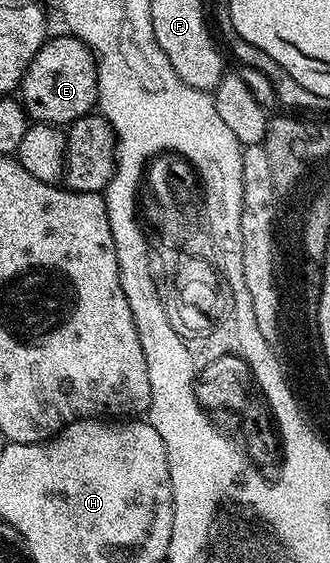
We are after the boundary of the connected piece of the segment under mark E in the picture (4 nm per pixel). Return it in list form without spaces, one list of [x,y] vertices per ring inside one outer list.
[[[69,33],[47,38],[20,84],[20,102],[31,120],[69,125],[91,114],[98,102],[98,60],[85,43]]]

